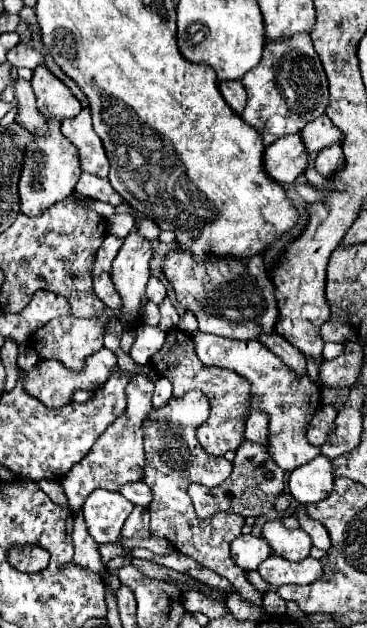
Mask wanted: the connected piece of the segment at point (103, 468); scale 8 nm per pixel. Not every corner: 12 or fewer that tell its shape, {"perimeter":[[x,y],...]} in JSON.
{"perimeter":[[134,375],[124,413],[62,479],[76,513],[94,489],[142,479],[154,381]]}

